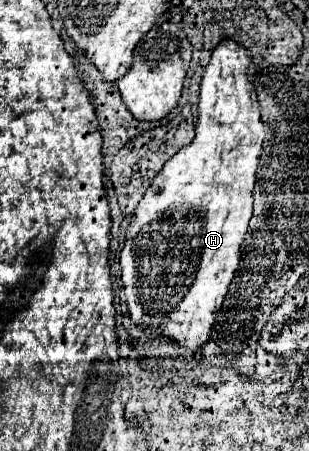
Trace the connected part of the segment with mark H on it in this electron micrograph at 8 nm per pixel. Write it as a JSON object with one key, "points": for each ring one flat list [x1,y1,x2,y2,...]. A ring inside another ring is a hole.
{"points":[[222,41,214,49,202,77,196,137,168,159,154,177,150,189,132,213,132,221,126,229,126,243,120,251,122,285,132,323,158,329,164,337,190,353,198,353,212,337,212,327,242,259,240,247,252,217,252,189,264,141,264,123,260,121,260,107,252,81,254,63,250,51,234,41]]}

